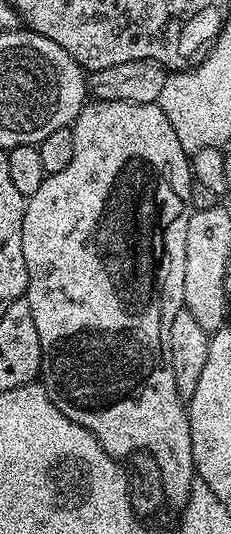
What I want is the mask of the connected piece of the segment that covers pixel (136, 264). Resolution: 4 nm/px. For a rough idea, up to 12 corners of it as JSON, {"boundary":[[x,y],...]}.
{"boundary":[[92,100],[26,198],[41,382],[116,459],[197,481],[173,383],[189,154]]}

